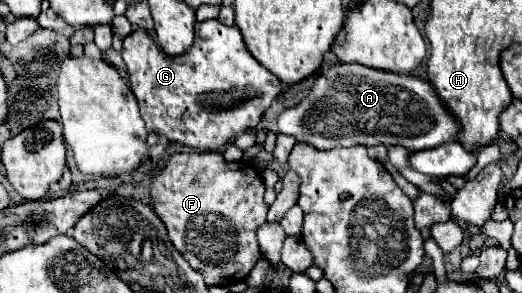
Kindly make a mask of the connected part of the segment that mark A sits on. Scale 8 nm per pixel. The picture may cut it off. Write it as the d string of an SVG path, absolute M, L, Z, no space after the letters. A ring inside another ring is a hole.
M334 62L320 70L314 78L308 94L292 108L284 110L278 116L278 130L282 134L290 134L296 142L310 144L318 150L330 150L340 146L376 146L376 144L400 144L408 150L426 150L440 146L444 142L452 142L458 132L458 124L442 106L440 98L428 86L428 80L418 78L414 74L388 74L386 70L376 70L368 66L360 66L358 62Z

